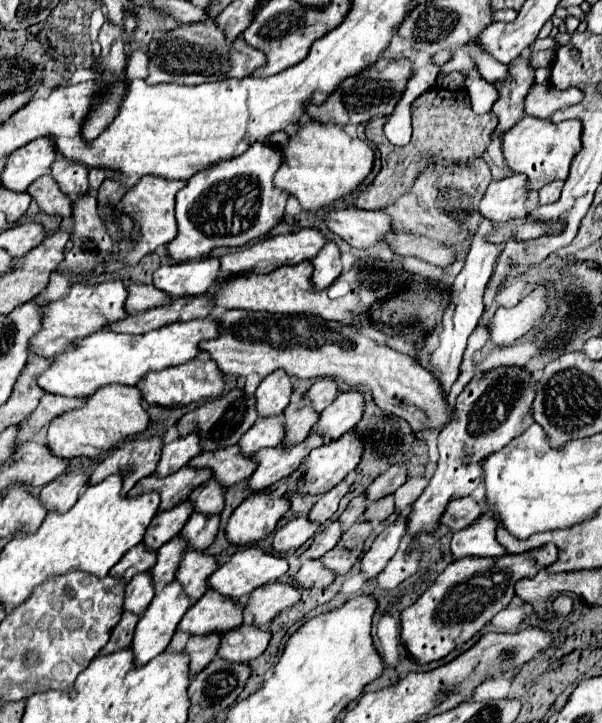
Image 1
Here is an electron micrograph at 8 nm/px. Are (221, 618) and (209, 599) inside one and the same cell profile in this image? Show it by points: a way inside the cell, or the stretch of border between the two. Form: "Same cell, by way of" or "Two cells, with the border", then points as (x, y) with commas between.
Same cell, by way of (218, 607)

